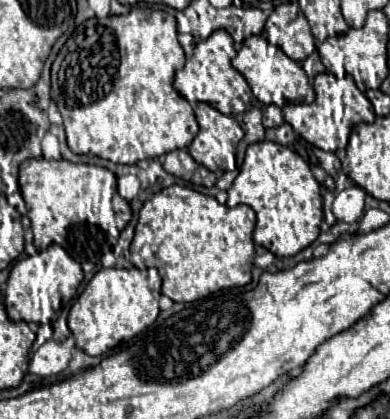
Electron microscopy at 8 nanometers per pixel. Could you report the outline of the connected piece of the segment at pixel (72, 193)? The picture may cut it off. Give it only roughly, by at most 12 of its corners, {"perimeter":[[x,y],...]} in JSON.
{"perimeter":[[28,159],[34,245],[92,271],[132,218],[101,166]]}

